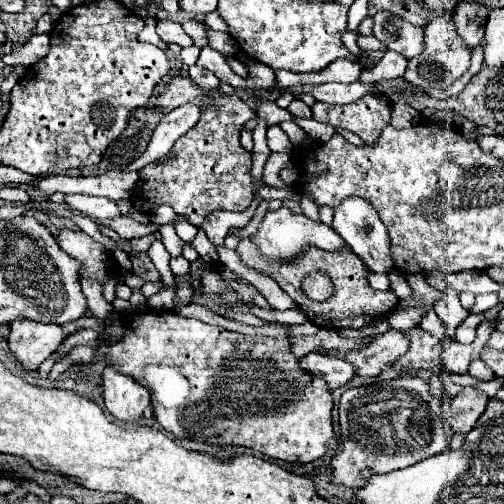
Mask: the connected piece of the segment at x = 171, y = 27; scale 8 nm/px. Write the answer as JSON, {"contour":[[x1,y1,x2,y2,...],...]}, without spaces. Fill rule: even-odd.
{"contour":[[159,21,157,23,157,33,165,43,177,43,181,47,193,45,193,39,183,31,183,27,175,21]]}

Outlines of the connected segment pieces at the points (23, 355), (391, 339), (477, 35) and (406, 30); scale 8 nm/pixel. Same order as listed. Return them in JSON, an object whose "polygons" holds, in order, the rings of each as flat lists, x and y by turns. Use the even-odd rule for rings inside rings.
{"polygons":[[[19,319,15,323,11,323,11,335,7,339,9,343,9,351,11,355,17,359,17,363,23,365,23,369,27,371,37,371,39,365,57,351,57,347,61,345,61,341,67,335,61,331,61,325,45,325,39,321,27,321,27,319]],[[389,329,383,335,375,335,363,349,355,351,327,351,329,357,343,357,355,365,355,375,359,377,377,377,385,365,391,365,401,357,409,347,409,337]],[[461,1,455,9,455,27,469,51,473,51,483,39,487,13,489,11,481,3,467,3,467,1]],[[389,11,375,15,373,33,387,45,389,51,403,55,405,59,413,59,423,51,423,29,403,21,397,15,391,15]]]}

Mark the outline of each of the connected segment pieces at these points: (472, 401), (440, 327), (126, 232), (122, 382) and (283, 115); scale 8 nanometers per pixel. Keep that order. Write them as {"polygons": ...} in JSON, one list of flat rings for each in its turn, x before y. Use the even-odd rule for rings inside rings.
{"polygons":[[[473,385,465,387,443,409,443,417,447,421,447,429,451,433,467,435,473,429,473,425,477,423,477,419,481,417,481,413,485,411,485,405,487,405,487,395,485,393,481,393]],[[432,305,427,308,426,316,422,319,420,327,439,340,443,340,446,336,446,328,439,320]],[[91,217,97,225,105,225,105,227,111,227,113,231,117,231,121,237,125,239,135,239,135,237,143,237,147,233,155,233,159,229,159,225,151,223,151,225,143,225,143,223,137,223,133,221,131,217,115,217,115,219,95,219]],[[105,367,103,371,103,399,105,409,121,423,135,423,147,411,151,399,149,391,133,381,131,377,121,375,113,367]],[[253,97,255,103,257,103,257,115,263,117,267,121,267,125,275,125,275,123,281,123,281,121,291,121,293,115,287,111,287,109,279,109,275,103,271,101,265,101,261,97]]]}

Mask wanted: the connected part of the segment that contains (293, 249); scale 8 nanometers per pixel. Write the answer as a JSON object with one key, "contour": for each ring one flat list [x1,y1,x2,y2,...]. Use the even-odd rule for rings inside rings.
{"contour":[[281,207,279,211,267,213,263,223,261,223,261,227,259,227,259,231,251,239,259,245,259,249,261,249,261,253,265,257,275,257,275,259,297,257,309,245,315,245,319,249,332,252,339,251,345,247,345,241,341,239,341,235,335,229,327,227,325,223,311,221,305,215,295,215,285,207]]}

